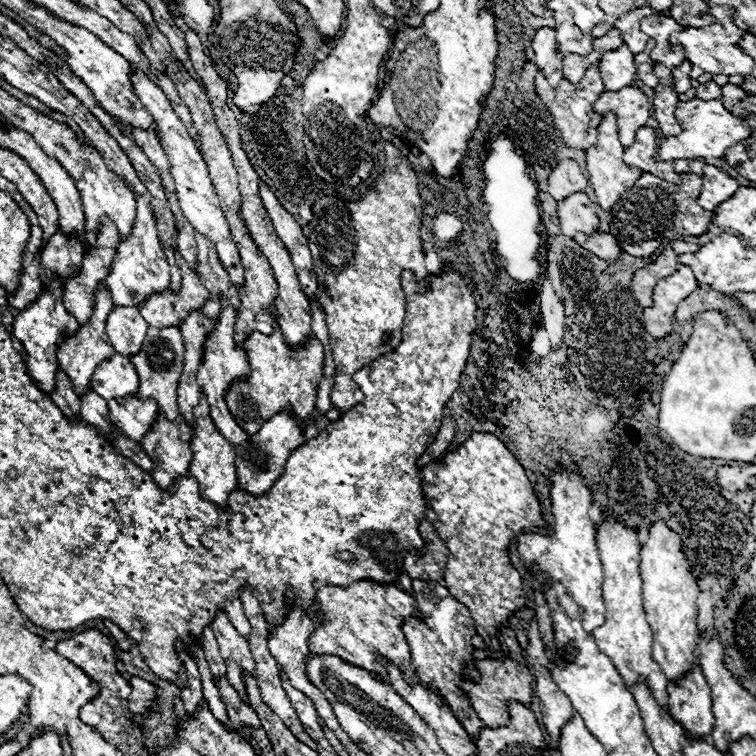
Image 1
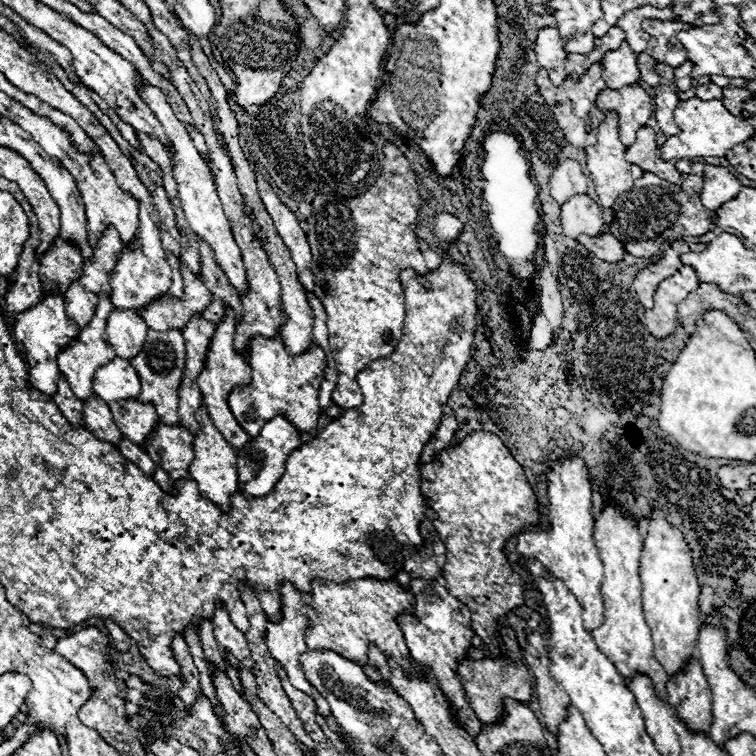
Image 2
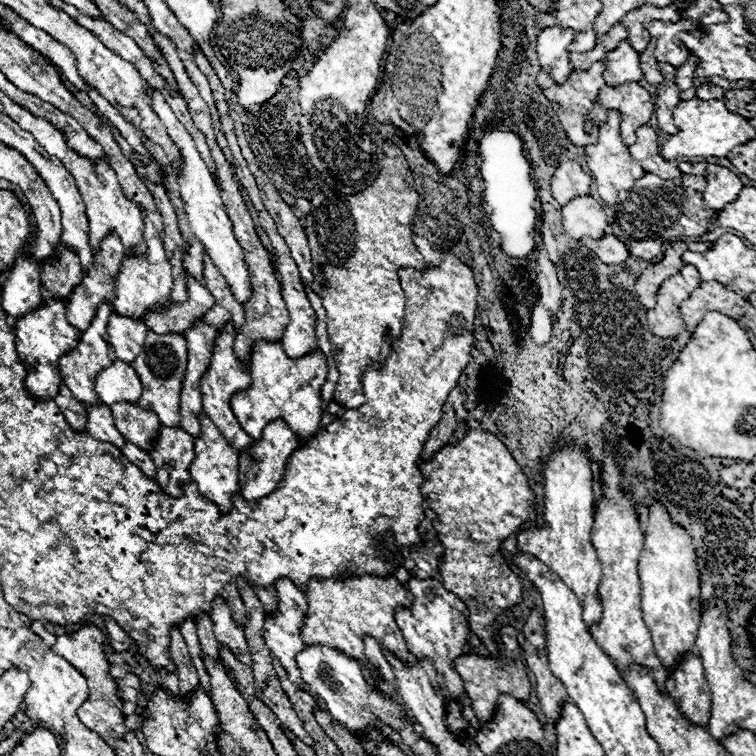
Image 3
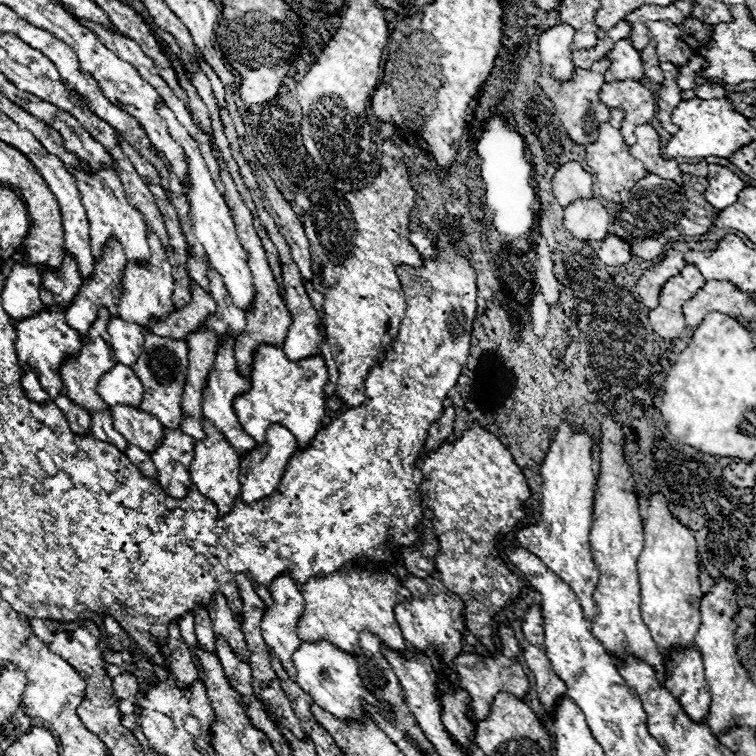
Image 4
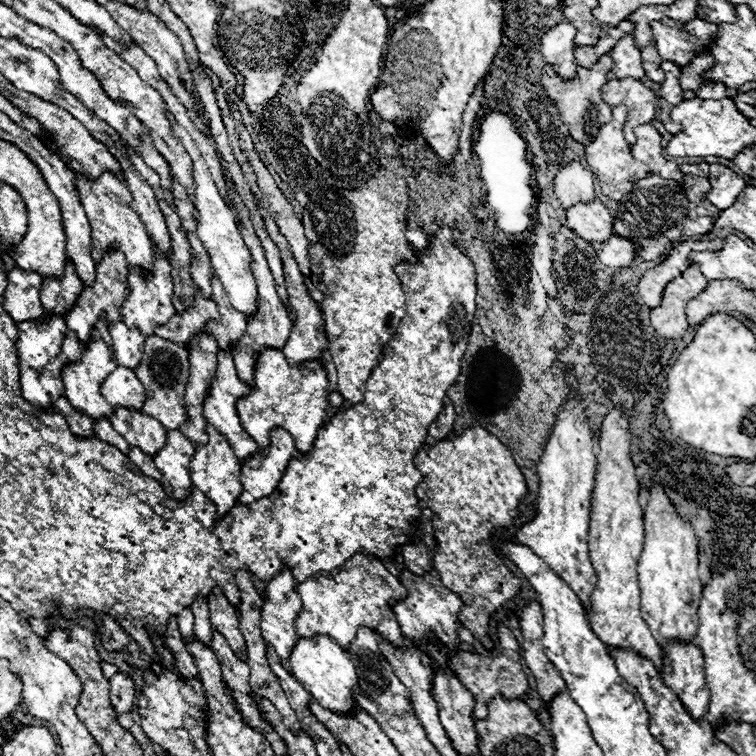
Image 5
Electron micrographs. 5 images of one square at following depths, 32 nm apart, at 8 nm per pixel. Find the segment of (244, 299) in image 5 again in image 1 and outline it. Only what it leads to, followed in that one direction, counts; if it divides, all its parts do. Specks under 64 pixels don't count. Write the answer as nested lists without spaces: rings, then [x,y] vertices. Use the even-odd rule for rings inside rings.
[[[130,62],[130,70],[132,70],[132,90],[134,94],[142,100],[146,112],[152,116],[152,120],[156,122],[158,126],[158,132],[156,132],[156,138],[160,140],[160,146],[164,148],[166,156],[168,156],[168,162],[170,162],[170,170],[172,170],[172,178],[174,178],[174,186],[176,186],[176,196],[178,196],[178,202],[180,202],[180,208],[184,212],[184,216],[188,218],[188,222],[194,226],[194,230],[202,232],[204,236],[208,236],[216,250],[218,250],[218,256],[220,256],[220,262],[222,266],[228,270],[232,282],[236,286],[240,286],[240,282],[244,282],[244,266],[240,262],[240,254],[236,250],[236,244],[232,240],[232,234],[230,234],[230,228],[228,228],[228,222],[224,218],[224,212],[220,208],[220,202],[218,202],[218,196],[214,192],[214,186],[212,186],[212,180],[208,176],[208,168],[192,140],[192,136],[188,134],[184,122],[178,118],[178,114],[174,112],[174,108],[170,106],[168,102],[168,96],[164,94],[164,90],[154,84],[136,64]]]

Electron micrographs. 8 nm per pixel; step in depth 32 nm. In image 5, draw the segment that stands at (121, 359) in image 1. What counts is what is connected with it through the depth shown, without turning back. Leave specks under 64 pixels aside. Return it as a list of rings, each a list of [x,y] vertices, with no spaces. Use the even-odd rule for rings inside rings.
[[[116,366],[116,370],[104,378],[104,382],[100,384],[100,394],[112,406],[136,410],[142,410],[142,402],[146,398],[146,390],[142,382],[136,378],[134,370],[124,366]]]

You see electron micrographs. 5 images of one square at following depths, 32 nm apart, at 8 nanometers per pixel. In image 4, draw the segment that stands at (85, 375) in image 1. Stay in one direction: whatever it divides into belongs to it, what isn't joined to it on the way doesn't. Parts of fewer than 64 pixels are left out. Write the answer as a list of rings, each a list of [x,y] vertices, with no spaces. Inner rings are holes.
[[[100,308],[98,312],[98,318],[94,320],[94,324],[90,326],[88,334],[82,338],[82,346],[80,346],[80,354],[78,356],[70,356],[62,362],[60,366],[60,376],[62,376],[62,382],[68,390],[68,396],[78,404],[78,406],[84,406],[84,410],[88,412],[94,412],[94,410],[104,410],[108,408],[104,400],[100,400],[98,392],[96,392],[96,384],[100,380],[100,374],[104,374],[104,370],[110,370],[114,364],[116,364],[116,358],[114,358],[114,352],[112,352],[112,346],[104,340],[106,336],[106,324],[108,324],[108,308]]]

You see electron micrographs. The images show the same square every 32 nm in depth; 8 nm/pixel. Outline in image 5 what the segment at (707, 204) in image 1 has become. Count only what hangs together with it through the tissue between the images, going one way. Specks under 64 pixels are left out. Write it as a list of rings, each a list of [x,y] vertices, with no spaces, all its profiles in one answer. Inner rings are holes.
[[[710,164],[710,192],[708,192],[708,202],[716,206],[718,210],[724,210],[732,206],[738,198],[738,194],[746,188],[744,180],[738,178],[736,172],[722,164]]]

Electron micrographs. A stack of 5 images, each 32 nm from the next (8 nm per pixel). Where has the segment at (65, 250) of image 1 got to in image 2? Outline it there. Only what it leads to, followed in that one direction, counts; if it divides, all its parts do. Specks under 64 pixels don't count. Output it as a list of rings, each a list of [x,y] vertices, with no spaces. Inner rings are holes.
[[[56,236],[48,252],[40,258],[40,280],[44,294],[54,286],[64,294],[68,284],[80,278],[82,272],[82,254],[80,248],[72,242],[66,242],[62,236]]]

